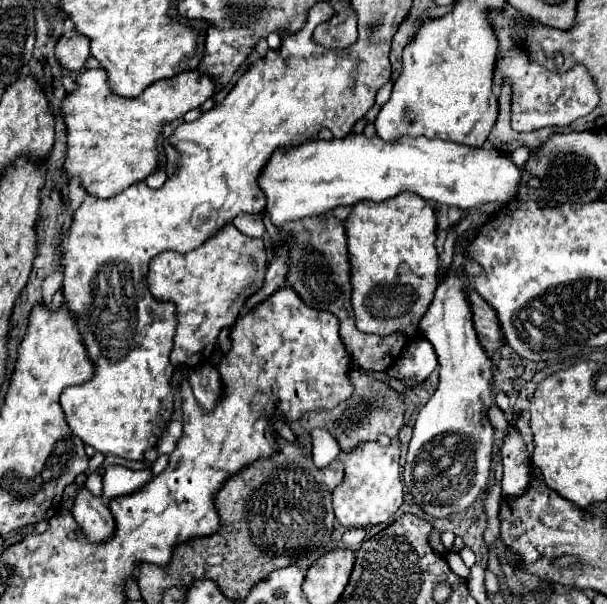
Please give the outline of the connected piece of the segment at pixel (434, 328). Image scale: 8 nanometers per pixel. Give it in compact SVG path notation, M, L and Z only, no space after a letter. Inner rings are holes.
M448 270L444 282L436 288L434 300L420 320L420 330L424 332L426 340L432 342L436 356L438 356L438 370L440 370L440 384L432 398L424 404L418 412L414 424L414 436L408 446L406 468L404 468L404 482L414 498L414 502L434 518L446 518L448 514L460 512L468 508L480 494L488 488L490 478L490 462L492 462L492 446L494 446L494 428L488 424L486 412L494 404L492 386L492 362L482 350L480 342L476 340L476 330L472 328L472 316L468 308L468 300L464 296L464 282L458 278L456 270Z

